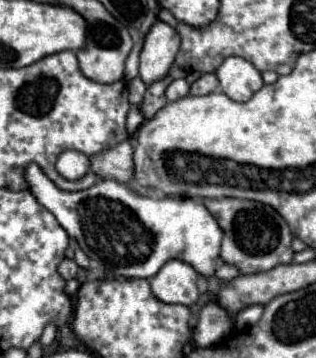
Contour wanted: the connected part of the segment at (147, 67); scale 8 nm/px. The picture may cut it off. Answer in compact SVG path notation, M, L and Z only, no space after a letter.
M158 19L146 33L140 51L140 77L144 79L144 83L150 85L170 71L178 47L180 39L176 29Z

